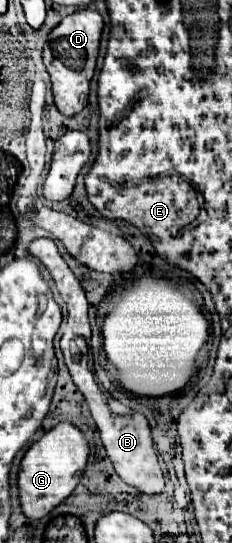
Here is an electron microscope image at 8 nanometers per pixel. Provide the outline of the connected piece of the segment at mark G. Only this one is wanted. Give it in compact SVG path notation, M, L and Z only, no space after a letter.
M61 421L59 425L49 429L37 443L29 447L29 451L21 461L19 499L23 513L29 519L41 519L59 503L63 503L79 485L87 465L87 457L89 457L89 447L85 443L85 435L81 435L81 431L73 427L73 423Z

